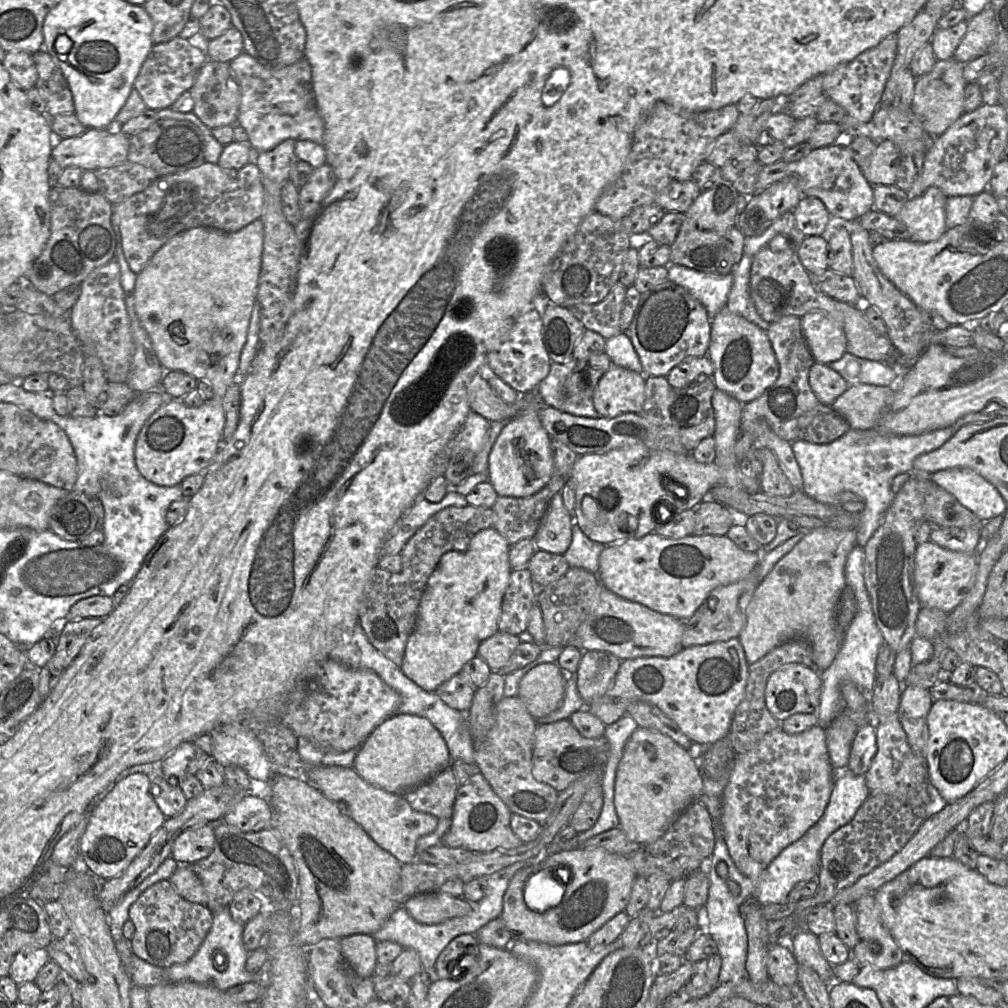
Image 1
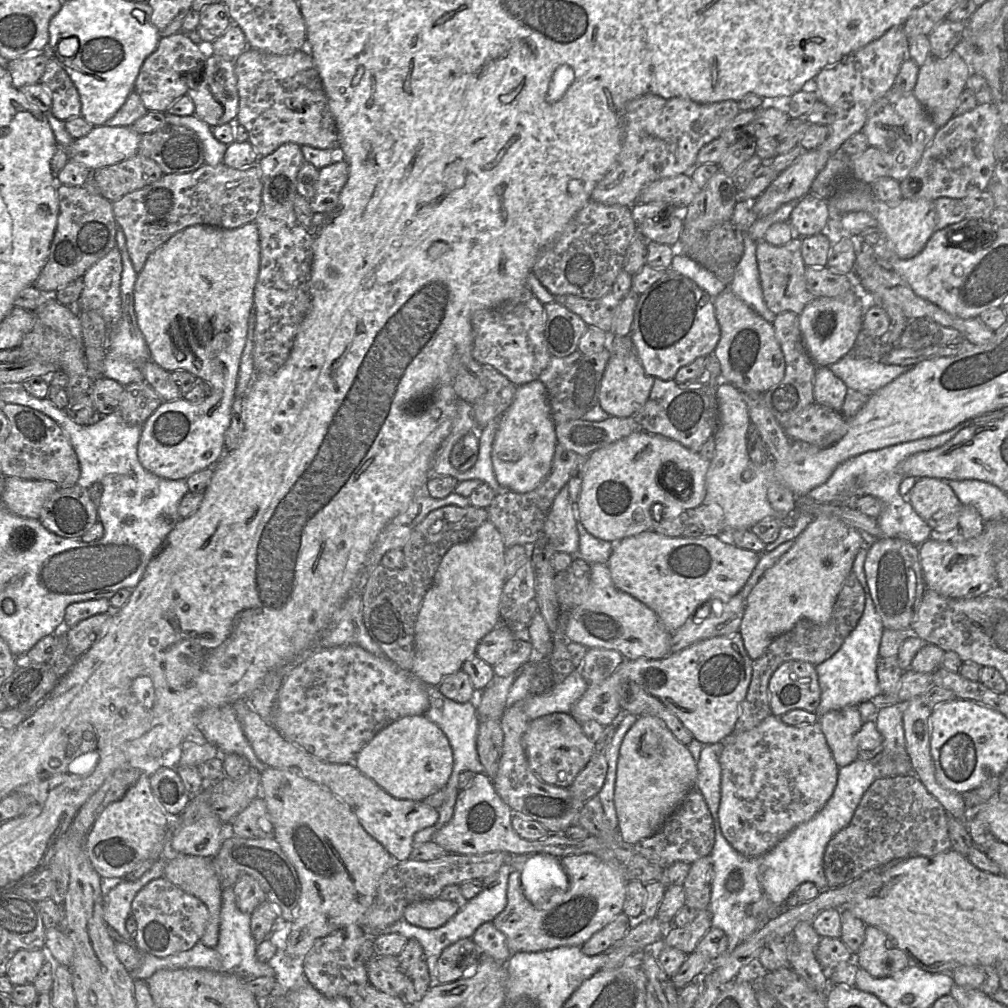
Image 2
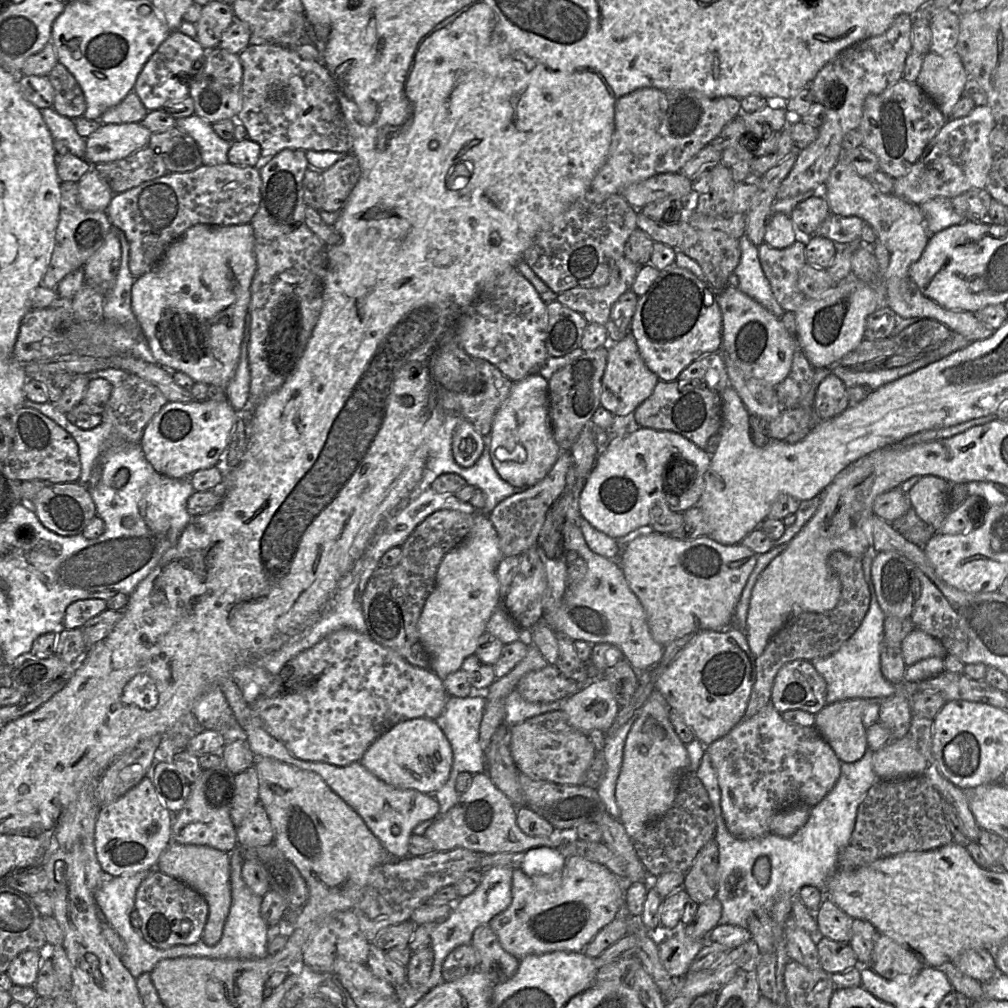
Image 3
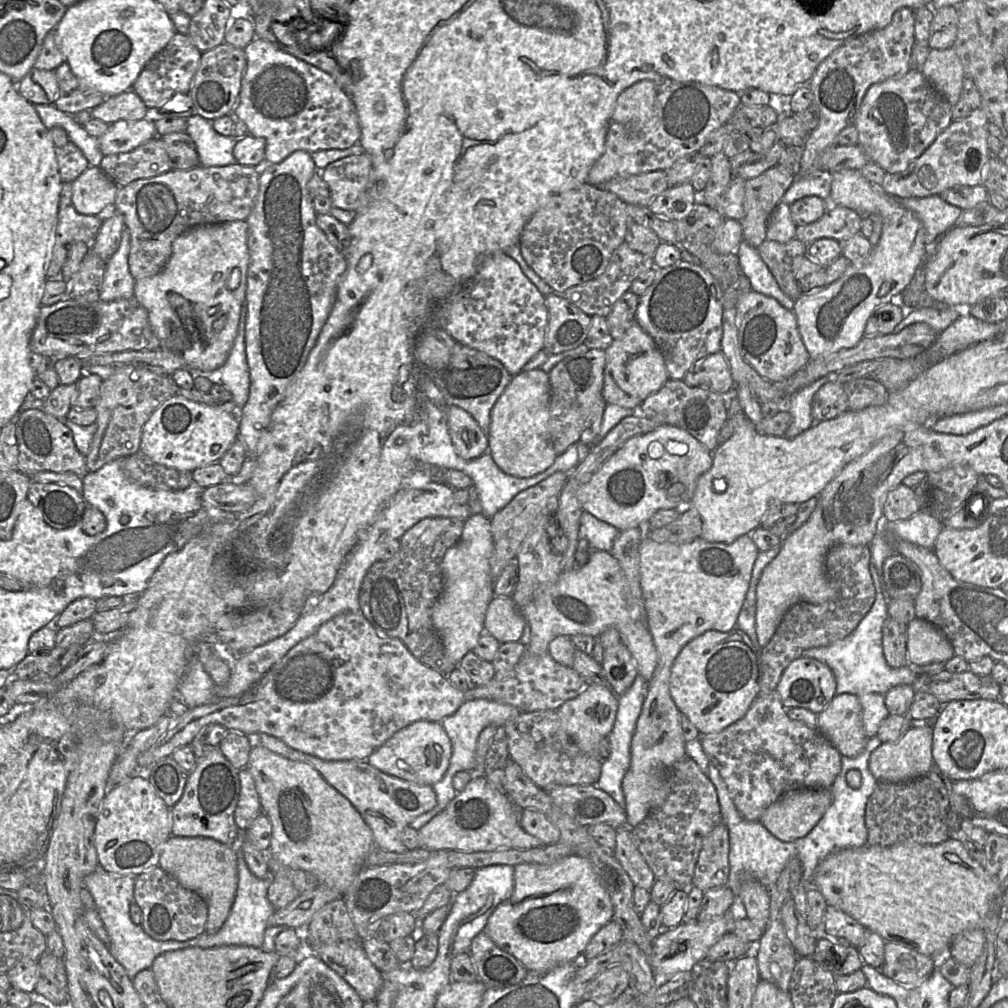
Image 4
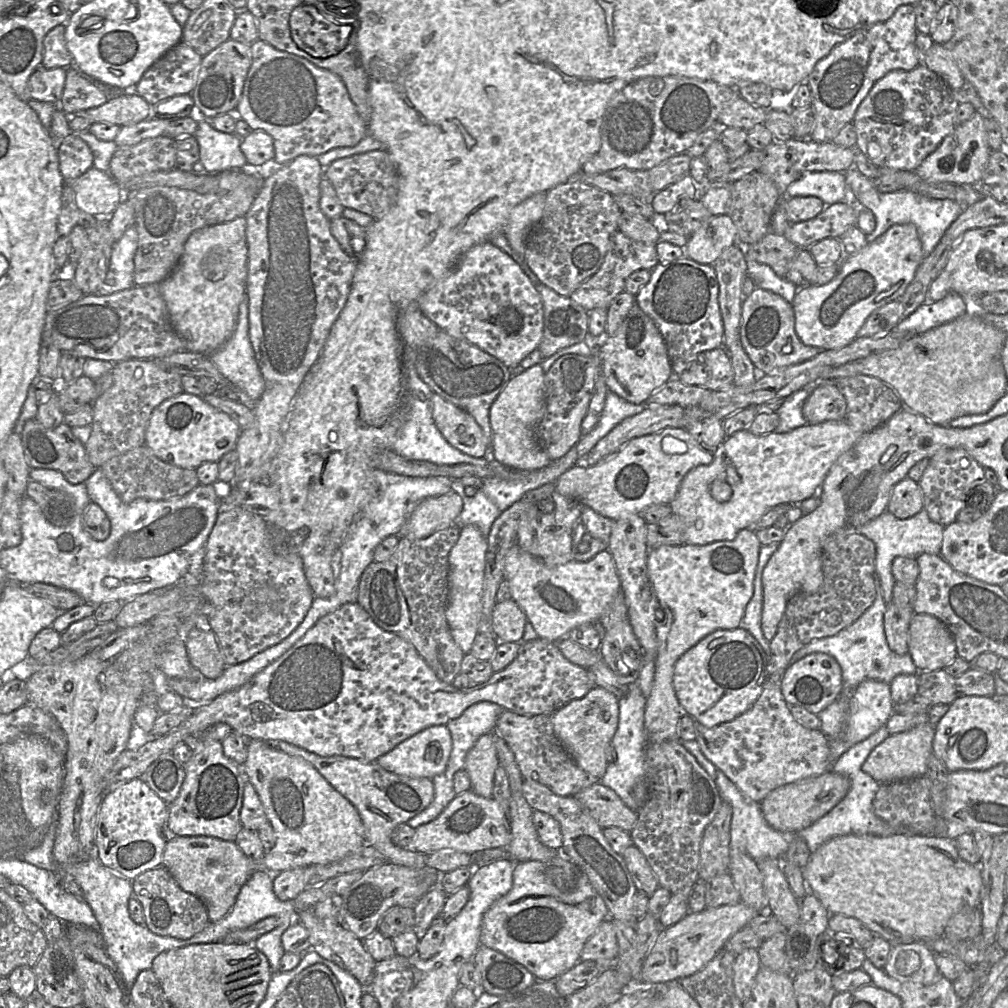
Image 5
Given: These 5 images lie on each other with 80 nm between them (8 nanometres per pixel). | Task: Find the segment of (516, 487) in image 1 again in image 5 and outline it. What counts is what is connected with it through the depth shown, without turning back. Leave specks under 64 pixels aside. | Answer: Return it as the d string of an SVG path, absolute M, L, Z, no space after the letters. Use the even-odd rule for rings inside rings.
M539 364L512 375L491 405L489 417L493 433L492 455L496 461L510 469L535 471L551 462L536 438L537 427L546 408L544 375Z

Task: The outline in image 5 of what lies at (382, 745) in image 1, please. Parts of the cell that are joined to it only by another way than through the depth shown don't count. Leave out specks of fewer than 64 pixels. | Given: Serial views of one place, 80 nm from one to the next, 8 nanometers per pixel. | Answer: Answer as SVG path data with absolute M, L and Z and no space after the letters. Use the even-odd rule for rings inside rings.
M446 725L430 726L398 744L379 757L376 762L385 770L411 778L430 778L440 774L447 766L452 751L452 738Z

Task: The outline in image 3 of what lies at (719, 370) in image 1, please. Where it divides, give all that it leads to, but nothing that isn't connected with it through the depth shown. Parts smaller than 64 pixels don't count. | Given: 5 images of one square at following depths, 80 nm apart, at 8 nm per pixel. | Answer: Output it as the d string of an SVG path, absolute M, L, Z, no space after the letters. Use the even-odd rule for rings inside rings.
M727 287L717 295L722 313L723 356L729 357L747 375L765 382L770 387L779 385L790 373L793 355L800 348L780 318L773 315L739 288Z

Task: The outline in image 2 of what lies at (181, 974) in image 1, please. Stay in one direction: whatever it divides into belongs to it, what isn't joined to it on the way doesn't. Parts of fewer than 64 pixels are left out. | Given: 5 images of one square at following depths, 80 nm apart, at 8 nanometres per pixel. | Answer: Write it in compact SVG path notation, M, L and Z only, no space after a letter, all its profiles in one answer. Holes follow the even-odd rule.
M234 886L226 887L222 891L222 904L220 913L219 939L215 947L205 946L201 941L197 942L191 949L178 952L166 957L156 957L151 954L142 953L141 965L130 972L134 980L147 980L155 972L162 969L202 968L221 973L231 973L240 978L255 979L263 976L275 976L275 970L270 961L261 962L256 958L255 941L250 930L251 914L242 912L236 904Z

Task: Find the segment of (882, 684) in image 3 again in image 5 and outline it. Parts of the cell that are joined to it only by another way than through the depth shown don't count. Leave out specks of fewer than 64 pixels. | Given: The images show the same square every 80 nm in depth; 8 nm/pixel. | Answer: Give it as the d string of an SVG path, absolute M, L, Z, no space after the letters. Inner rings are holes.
M876 574L875 587L876 598L874 602L854 623L832 637L811 641L794 653L790 664L813 653L824 653L832 656L841 668L843 694L851 695L865 679L891 683L899 674L918 674L920 671L909 653L899 655L888 646L884 631L884 614L887 602L883 598L880 580Z

